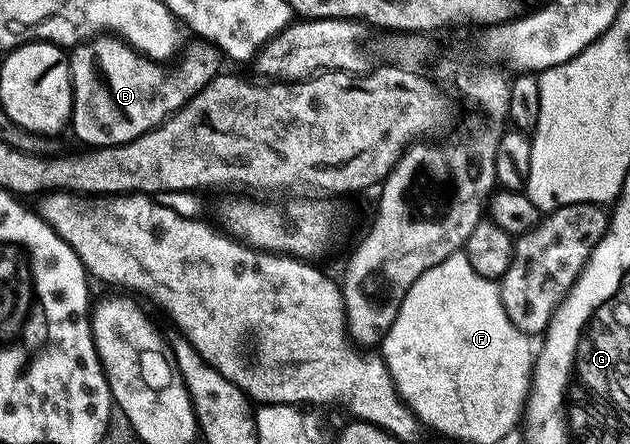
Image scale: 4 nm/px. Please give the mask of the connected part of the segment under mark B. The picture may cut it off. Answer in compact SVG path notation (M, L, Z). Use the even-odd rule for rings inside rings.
M96 36L88 41L80 42L70 51L71 63L71 91L73 104L71 105L70 129L75 129L77 137L87 148L96 146L116 146L125 144L137 136L160 126L170 114L180 110L195 93L205 84L215 79L220 73L219 58L221 54L212 43L206 40L195 40L195 43L183 54L183 59L175 66L171 78L162 70L160 63L153 58L147 58L119 36Z

